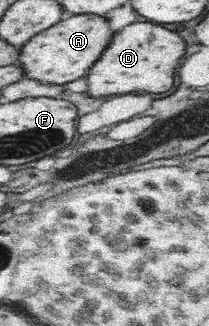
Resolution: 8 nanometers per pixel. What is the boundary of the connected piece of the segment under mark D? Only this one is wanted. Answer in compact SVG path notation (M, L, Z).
M156 22L131 23L116 32L110 45L87 73L87 94L108 97L128 93L164 93L172 88L176 67L186 52L186 43Z

